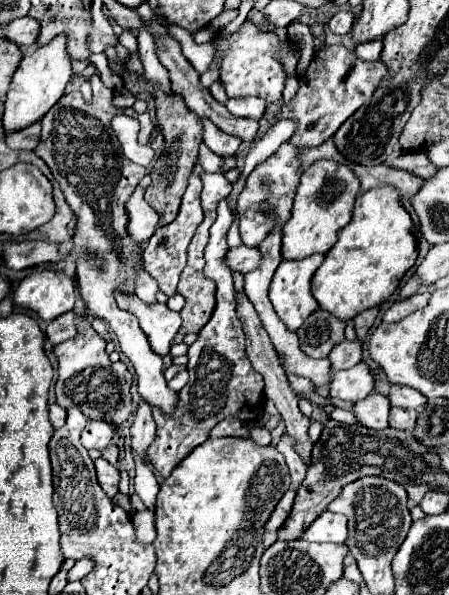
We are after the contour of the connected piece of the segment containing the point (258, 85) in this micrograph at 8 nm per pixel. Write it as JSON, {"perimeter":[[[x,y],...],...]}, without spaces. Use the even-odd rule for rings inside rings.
{"perimeter":[[[246,20],[236,34],[222,40],[216,54],[226,52],[220,64],[220,80],[226,88],[228,98],[258,96],[258,98],[264,98],[266,102],[276,102],[282,98],[286,72],[282,64],[274,58],[274,52],[278,46],[280,46],[280,40],[276,34],[258,32],[258,28],[250,20]]]}

